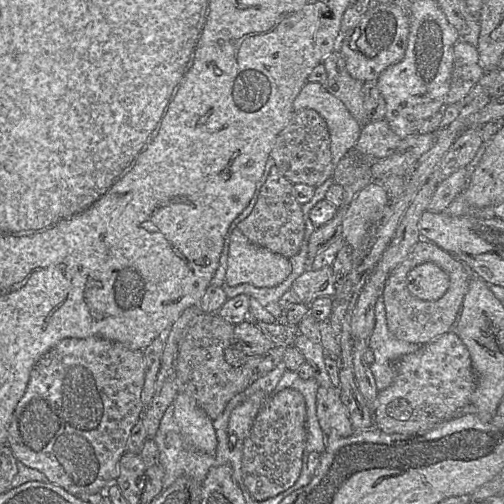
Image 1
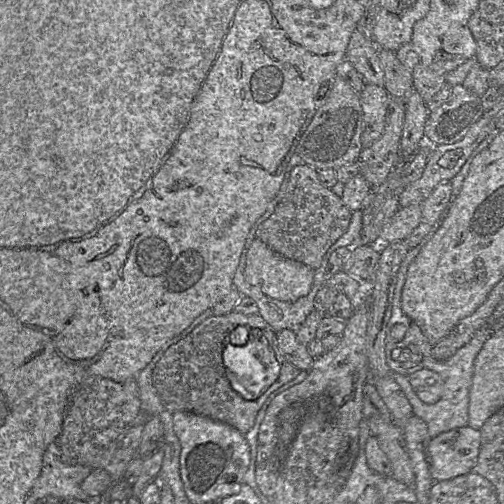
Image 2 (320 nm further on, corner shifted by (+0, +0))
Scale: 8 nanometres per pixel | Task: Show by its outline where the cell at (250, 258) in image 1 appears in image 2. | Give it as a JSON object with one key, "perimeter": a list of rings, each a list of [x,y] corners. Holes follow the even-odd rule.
{"perimeter":[[[254,238],[246,252],[244,279],[265,295],[284,302],[295,302],[311,290],[314,270],[302,262],[285,258]]]}

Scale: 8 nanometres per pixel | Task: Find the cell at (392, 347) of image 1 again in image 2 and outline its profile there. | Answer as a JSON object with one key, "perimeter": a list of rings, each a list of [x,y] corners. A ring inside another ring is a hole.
{"perimeter":[[[410,322],[408,331],[406,332],[402,340],[394,339],[392,335],[390,335],[391,329],[392,327],[386,327],[385,354],[387,364],[388,359],[392,359],[390,351],[393,351],[394,349],[402,350],[409,344],[412,344],[418,349],[418,355],[420,355],[421,360],[419,362],[412,362],[411,360],[407,360],[401,363],[401,366],[403,368],[417,366],[417,370],[427,368],[438,373],[443,381],[443,392],[440,399],[435,403],[426,404],[422,402],[413,391],[407,376],[390,372],[390,376],[400,386],[405,397],[410,403],[413,410],[413,415],[420,418],[427,425],[430,437],[433,438],[443,432],[448,432],[459,427],[467,426],[469,390],[472,384],[474,361],[486,339],[491,333],[494,332],[492,331],[492,328],[489,328],[487,325],[482,327],[475,333],[473,338],[467,344],[459,348],[451,357],[446,360],[436,360],[432,357],[431,351],[433,345],[427,340],[427,338],[424,336],[424,334],[416,324]]]}

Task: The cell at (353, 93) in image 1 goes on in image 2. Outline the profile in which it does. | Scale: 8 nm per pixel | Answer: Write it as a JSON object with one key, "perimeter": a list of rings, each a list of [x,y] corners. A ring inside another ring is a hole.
{"perimeter":[[[365,84],[359,96],[363,111],[361,141],[363,147],[369,147],[380,138],[384,130],[389,95],[384,86]]]}

